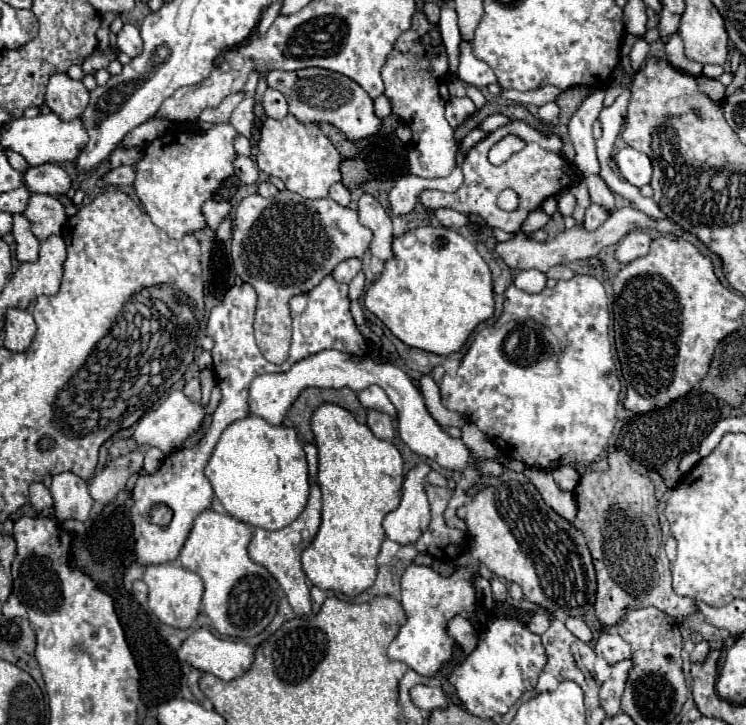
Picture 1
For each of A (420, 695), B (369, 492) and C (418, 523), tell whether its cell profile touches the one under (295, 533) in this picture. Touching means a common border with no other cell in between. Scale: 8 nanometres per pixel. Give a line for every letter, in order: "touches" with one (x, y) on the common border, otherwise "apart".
A: apart
B: touches (315, 535)
C: apart

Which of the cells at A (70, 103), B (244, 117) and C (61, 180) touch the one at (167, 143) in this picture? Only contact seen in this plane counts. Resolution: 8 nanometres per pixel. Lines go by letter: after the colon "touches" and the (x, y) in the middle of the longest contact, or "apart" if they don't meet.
A: apart
B: touches (234, 127)
C: apart

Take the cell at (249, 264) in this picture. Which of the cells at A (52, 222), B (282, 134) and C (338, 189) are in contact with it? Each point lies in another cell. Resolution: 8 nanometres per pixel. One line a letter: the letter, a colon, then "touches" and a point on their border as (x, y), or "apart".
A: apart
B: touches (304, 196)
C: touches (337, 202)

